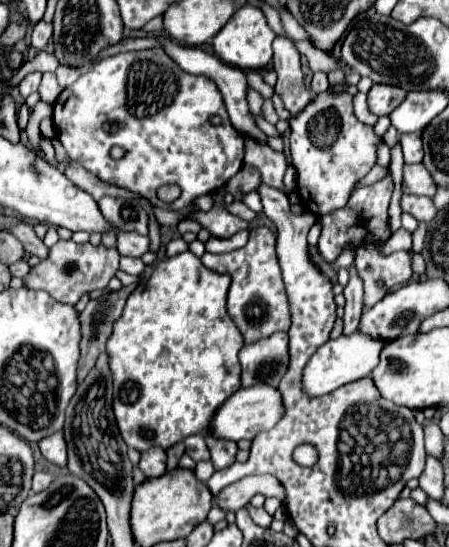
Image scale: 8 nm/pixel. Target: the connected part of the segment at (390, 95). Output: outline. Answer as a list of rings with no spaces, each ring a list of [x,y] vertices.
[[[372,85],[368,91],[368,109],[374,115],[390,115],[406,97],[406,91],[392,85]]]

